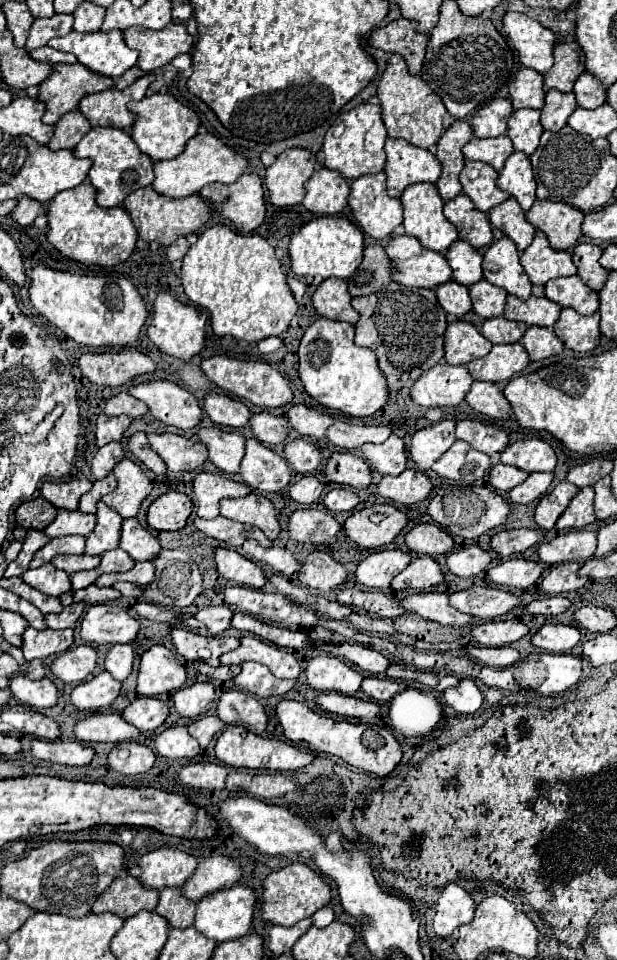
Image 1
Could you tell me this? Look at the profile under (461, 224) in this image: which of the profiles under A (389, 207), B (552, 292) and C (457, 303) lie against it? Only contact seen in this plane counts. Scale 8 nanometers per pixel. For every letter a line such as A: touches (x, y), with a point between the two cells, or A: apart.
A: apart
B: apart
C: apart

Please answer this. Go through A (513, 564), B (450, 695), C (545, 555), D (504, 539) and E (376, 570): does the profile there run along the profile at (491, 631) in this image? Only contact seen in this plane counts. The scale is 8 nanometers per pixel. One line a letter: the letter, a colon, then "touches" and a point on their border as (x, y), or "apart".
A: apart
B: apart
C: apart
D: apart
E: apart

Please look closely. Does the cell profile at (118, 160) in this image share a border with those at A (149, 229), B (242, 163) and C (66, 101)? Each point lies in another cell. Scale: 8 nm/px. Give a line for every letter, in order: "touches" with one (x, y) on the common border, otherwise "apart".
A: touches (134, 191)
B: touches (153, 173)
C: apart

